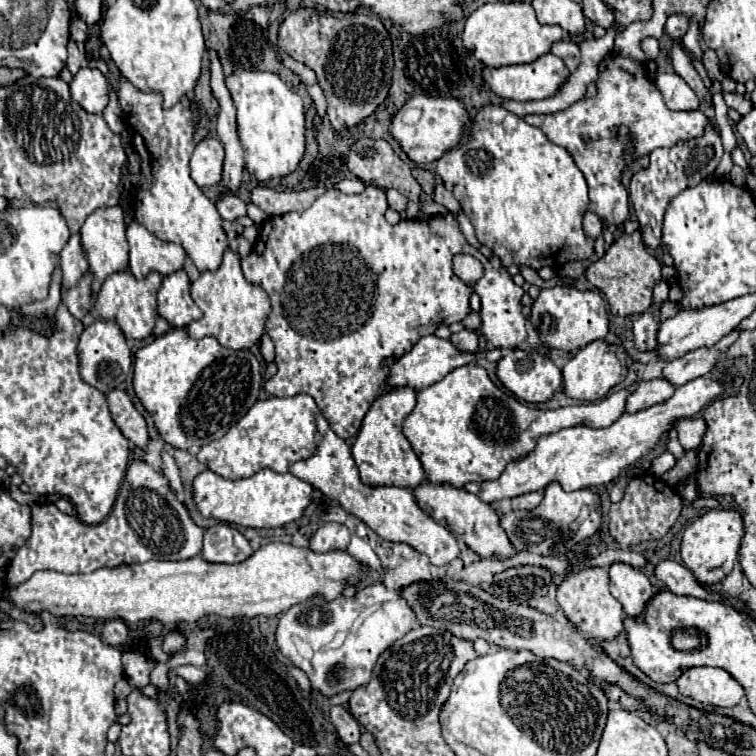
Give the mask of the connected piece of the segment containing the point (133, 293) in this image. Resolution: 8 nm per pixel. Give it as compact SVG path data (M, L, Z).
M130 270L116 272L104 280L102 290L96 296L94 310L100 316L100 320L104 320L104 322L116 320L116 324L122 328L122 332L128 340L146 340L152 336L152 328L154 328L154 322L158 318L156 294L160 290L160 284L162 284L162 276L158 272L150 272L142 280L134 278Z

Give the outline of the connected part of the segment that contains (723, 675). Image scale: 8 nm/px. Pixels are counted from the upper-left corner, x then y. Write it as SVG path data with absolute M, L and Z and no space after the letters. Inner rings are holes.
M698 666L688 668L676 680L680 694L690 696L704 706L720 706L732 708L744 696L744 688L722 668Z

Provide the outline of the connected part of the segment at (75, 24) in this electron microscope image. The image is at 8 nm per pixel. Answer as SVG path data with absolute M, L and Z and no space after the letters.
M74 18L74 20L72 20L70 36L72 36L72 40L76 40L76 42L84 42L84 40L86 40L86 24L84 24L84 20L80 20L80 18Z

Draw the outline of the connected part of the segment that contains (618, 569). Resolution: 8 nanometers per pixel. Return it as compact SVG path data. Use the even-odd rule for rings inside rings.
M624 562L610 564L610 592L628 616L642 614L646 602L654 594L650 580L640 570Z

